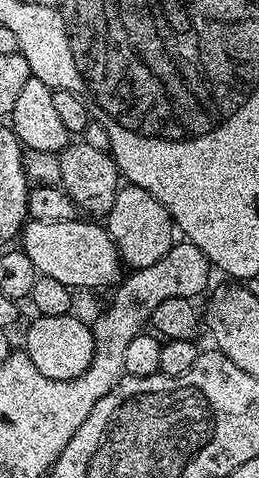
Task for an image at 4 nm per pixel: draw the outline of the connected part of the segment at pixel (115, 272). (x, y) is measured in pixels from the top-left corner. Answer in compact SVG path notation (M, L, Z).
M79 219L68 223L27 220L22 226L20 248L28 255L28 259L32 259L41 276L57 279L72 291L102 289L105 285L117 286L124 273L124 262L118 255L118 248L110 238L110 233L105 224L94 219Z

